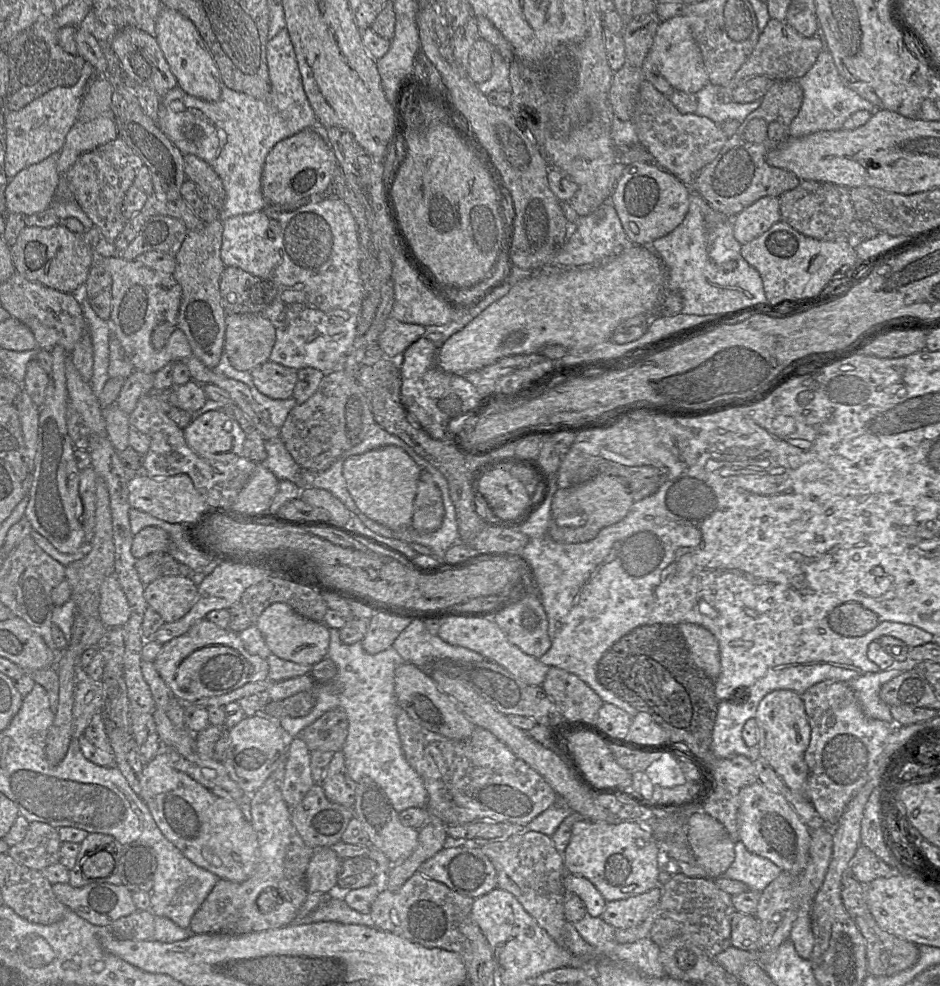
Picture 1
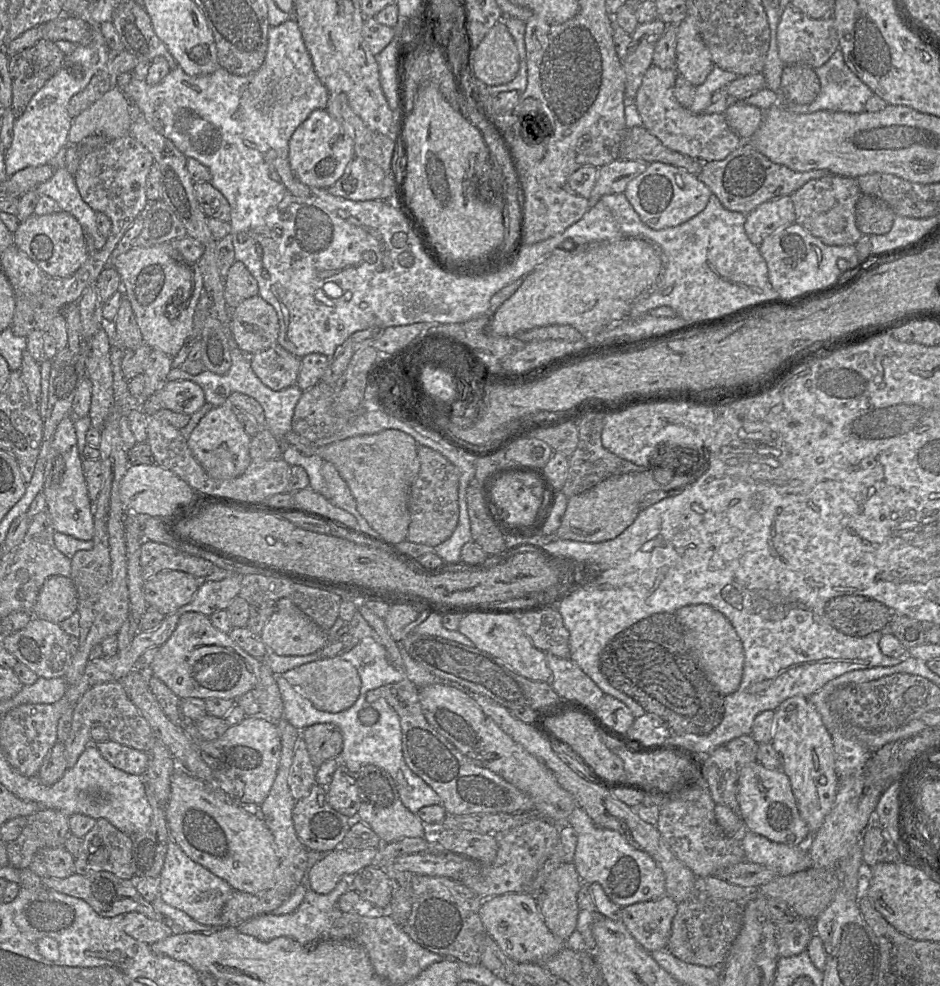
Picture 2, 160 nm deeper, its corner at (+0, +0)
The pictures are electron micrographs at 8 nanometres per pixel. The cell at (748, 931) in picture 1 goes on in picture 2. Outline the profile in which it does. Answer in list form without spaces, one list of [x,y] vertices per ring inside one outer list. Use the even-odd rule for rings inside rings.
[[[800,917],[775,924],[776,943],[780,957],[795,956],[807,950],[813,934],[816,934],[813,921]]]

